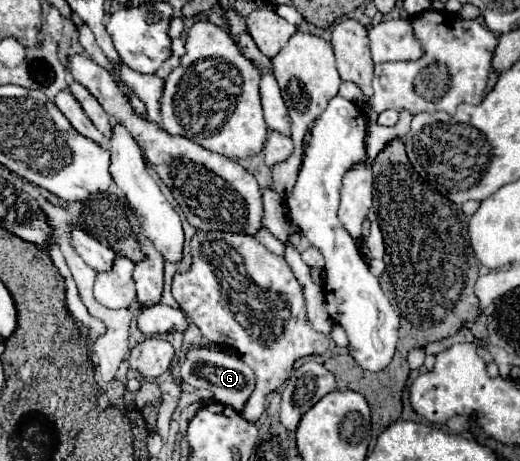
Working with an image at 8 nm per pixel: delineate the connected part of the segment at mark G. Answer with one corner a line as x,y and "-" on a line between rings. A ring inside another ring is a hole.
194,345
188,349
186,357
180,363
180,379
182,379
182,383
188,383
196,389
212,391
216,401
230,405
236,411
242,411
242,407
246,405
246,401
250,399
250,395
256,387
254,371
238,355
224,357
222,351
208,349
208,347
194,347

